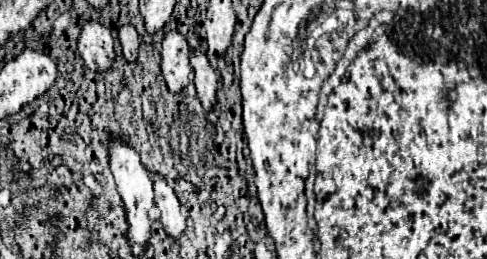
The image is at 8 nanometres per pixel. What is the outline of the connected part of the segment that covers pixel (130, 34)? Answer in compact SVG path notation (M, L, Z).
M124 24L118 28L118 38L124 50L124 58L128 62L134 62L138 58L138 46L140 46L140 36L132 24Z

